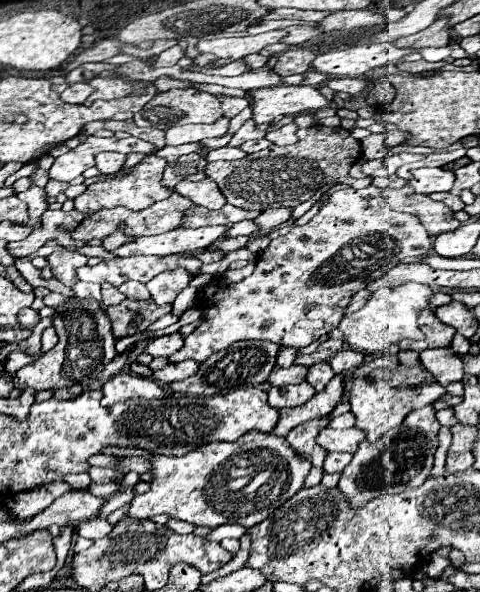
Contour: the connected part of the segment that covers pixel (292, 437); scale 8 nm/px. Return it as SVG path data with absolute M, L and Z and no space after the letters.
M323 417L323 419L315 419L315 421L307 421L307 423L301 423L297 425L295 429L289 431L287 435L287 443L299 453L299 455L305 455L315 467L323 469L323 459L327 455L327 451L315 441L315 437L319 435L321 429L325 429L329 425L329 417Z

